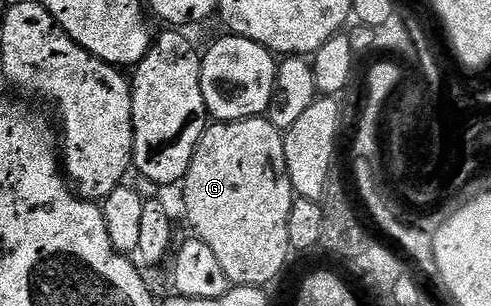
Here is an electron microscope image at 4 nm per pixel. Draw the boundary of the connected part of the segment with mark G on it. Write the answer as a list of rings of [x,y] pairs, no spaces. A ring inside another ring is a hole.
[[[258,117],[256,119],[240,119],[234,123],[214,122],[205,128],[205,136],[199,141],[195,157],[187,169],[183,180],[186,195],[186,215],[188,225],[193,226],[192,234],[211,248],[211,253],[215,253],[215,258],[219,260],[219,265],[223,265],[223,273],[227,273],[230,284],[243,287],[264,288],[265,283],[269,283],[285,267],[285,262],[291,256],[289,245],[289,222],[291,221],[291,209],[295,202],[295,192],[289,174],[287,173],[287,161],[285,160],[285,136],[275,125],[271,125],[268,117]]]

